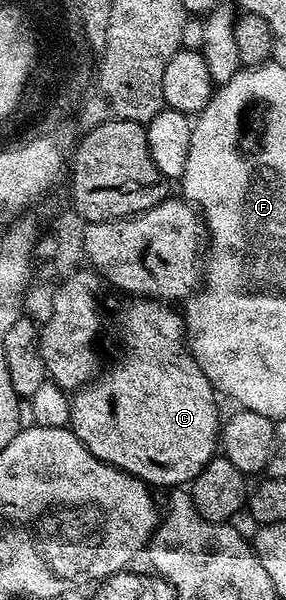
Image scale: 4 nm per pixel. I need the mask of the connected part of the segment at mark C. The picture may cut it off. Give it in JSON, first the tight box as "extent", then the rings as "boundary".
{"extent":[69,297,220,488],"boundary":[[[135,297],[128,302],[130,303],[122,310],[122,322],[126,325],[126,330],[122,330],[118,334],[119,340],[122,341],[122,355],[111,364],[107,374],[99,373],[97,377],[87,382],[73,395],[69,429],[73,430],[74,435],[82,441],[84,448],[88,448],[88,452],[92,452],[92,456],[104,460],[109,466],[128,472],[154,488],[157,486],[178,488],[183,484],[193,482],[196,475],[216,457],[216,451],[220,446],[220,417],[218,418],[217,402],[219,399],[216,397],[214,385],[210,383],[208,376],[204,376],[200,364],[196,364],[196,360],[190,355],[190,348],[186,344],[186,324],[183,315],[179,311],[177,314],[174,311],[177,309],[173,305],[160,302],[156,298]]]}

